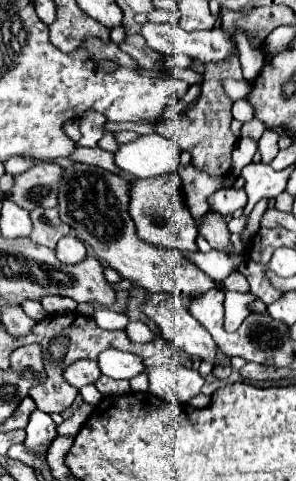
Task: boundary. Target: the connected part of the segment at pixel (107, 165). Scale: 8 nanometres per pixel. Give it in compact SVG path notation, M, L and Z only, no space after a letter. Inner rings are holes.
M76 147L76 153L72 157L74 161L80 161L80 163L88 163L88 165L96 165L96 167L102 167L106 171L112 171L112 173L120 173L116 167L114 167L114 159L112 159L112 153L104 151L104 149L86 149L86 147Z

